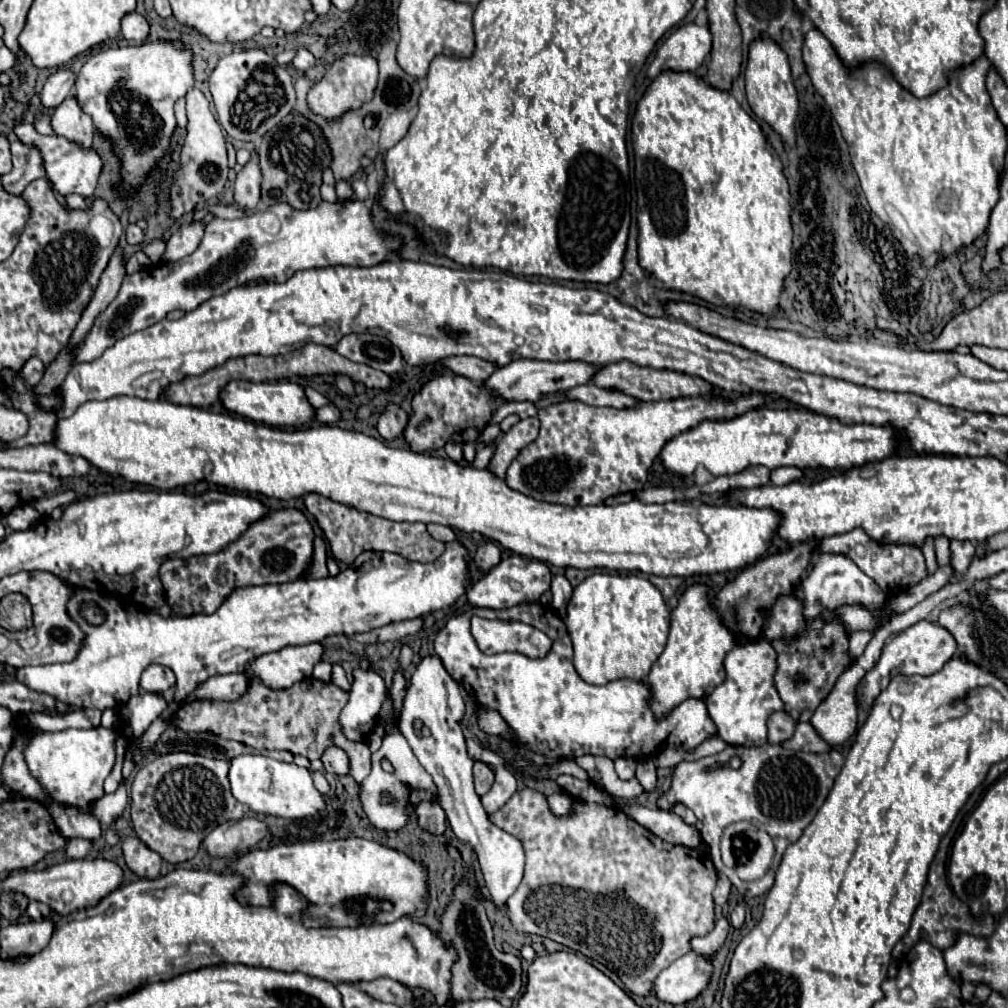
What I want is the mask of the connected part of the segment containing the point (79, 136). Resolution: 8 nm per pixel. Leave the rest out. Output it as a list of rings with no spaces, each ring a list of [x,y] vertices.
[[[65,99],[59,109],[51,113],[51,127],[55,135],[65,137],[71,143],[81,145],[83,149],[89,149],[93,143],[93,125],[91,117],[87,117],[75,99]]]

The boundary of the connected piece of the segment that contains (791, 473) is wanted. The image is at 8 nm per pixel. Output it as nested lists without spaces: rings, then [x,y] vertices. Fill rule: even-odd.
[[[779,467],[779,469],[771,471],[771,483],[773,485],[787,485],[791,481],[801,479],[801,475],[803,473],[797,467]]]

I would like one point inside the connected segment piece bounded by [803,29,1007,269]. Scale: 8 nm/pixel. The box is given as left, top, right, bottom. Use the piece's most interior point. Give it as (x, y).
(929, 168)

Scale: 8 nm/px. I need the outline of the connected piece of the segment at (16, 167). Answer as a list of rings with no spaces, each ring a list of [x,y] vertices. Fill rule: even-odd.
[[[15,141],[11,145],[13,145],[13,169],[1,175],[1,185],[7,193],[21,195],[31,181],[45,177],[45,173],[39,151],[35,147],[23,145],[21,141]]]

